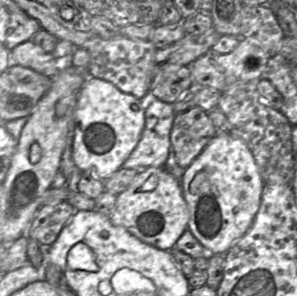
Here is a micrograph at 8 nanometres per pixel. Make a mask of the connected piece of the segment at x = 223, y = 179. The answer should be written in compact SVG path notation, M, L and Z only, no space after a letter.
M230 133L216 135L185 169L180 180L189 209L187 229L210 254L226 254L231 246L250 228L262 198L264 181L247 144Z

